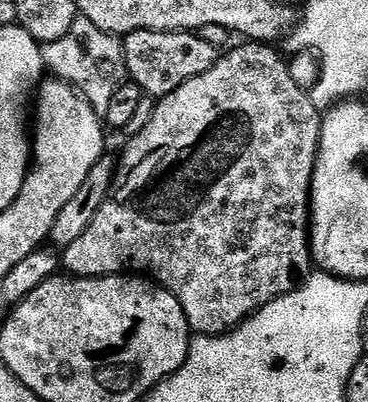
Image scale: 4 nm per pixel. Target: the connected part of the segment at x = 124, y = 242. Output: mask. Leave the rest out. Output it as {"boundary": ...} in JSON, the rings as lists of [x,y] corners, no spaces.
{"boundary":[[[249,40],[227,49],[208,72],[192,76],[188,84],[180,84],[176,92],[157,99],[155,111],[148,124],[138,135],[126,143],[126,151],[116,162],[114,186],[109,196],[100,204],[100,212],[88,224],[88,229],[73,244],[64,247],[60,262],[67,275],[75,278],[107,278],[110,274],[119,276],[145,276],[164,287],[184,308],[191,331],[199,334],[227,334],[240,323],[251,318],[260,308],[272,300],[292,292],[302,285],[312,273],[310,256],[310,181],[314,175],[314,165],[318,159],[318,145],[322,135],[323,111],[310,99],[307,87],[302,87],[294,79],[290,66],[274,51],[273,45]]]}

